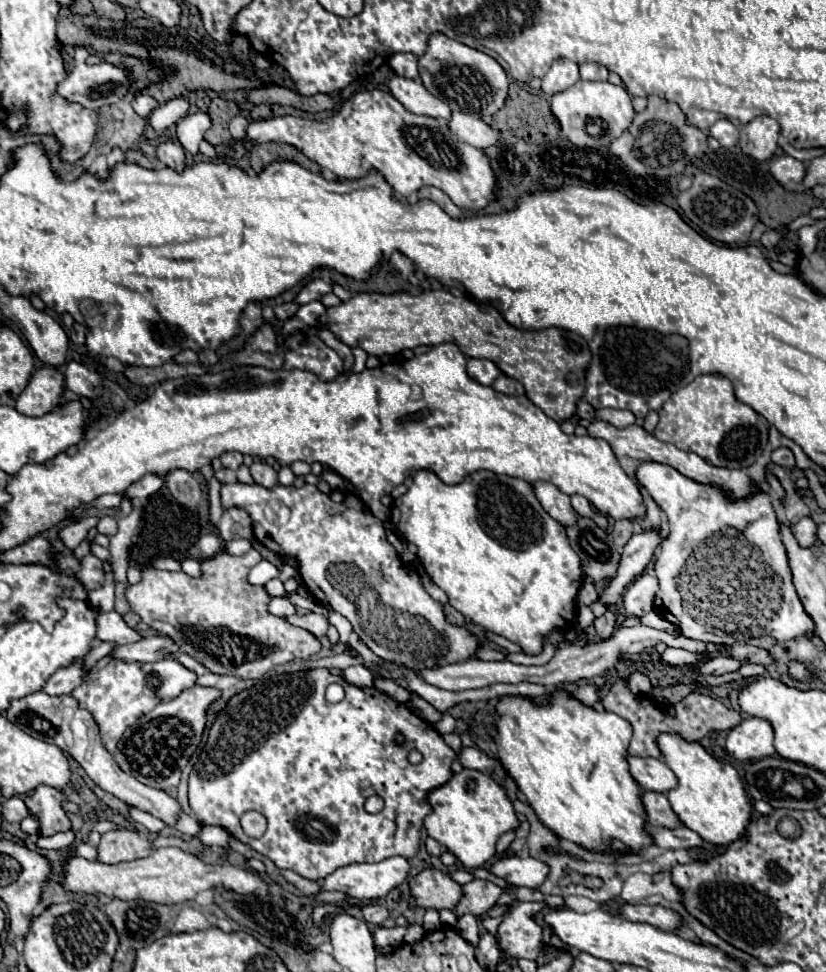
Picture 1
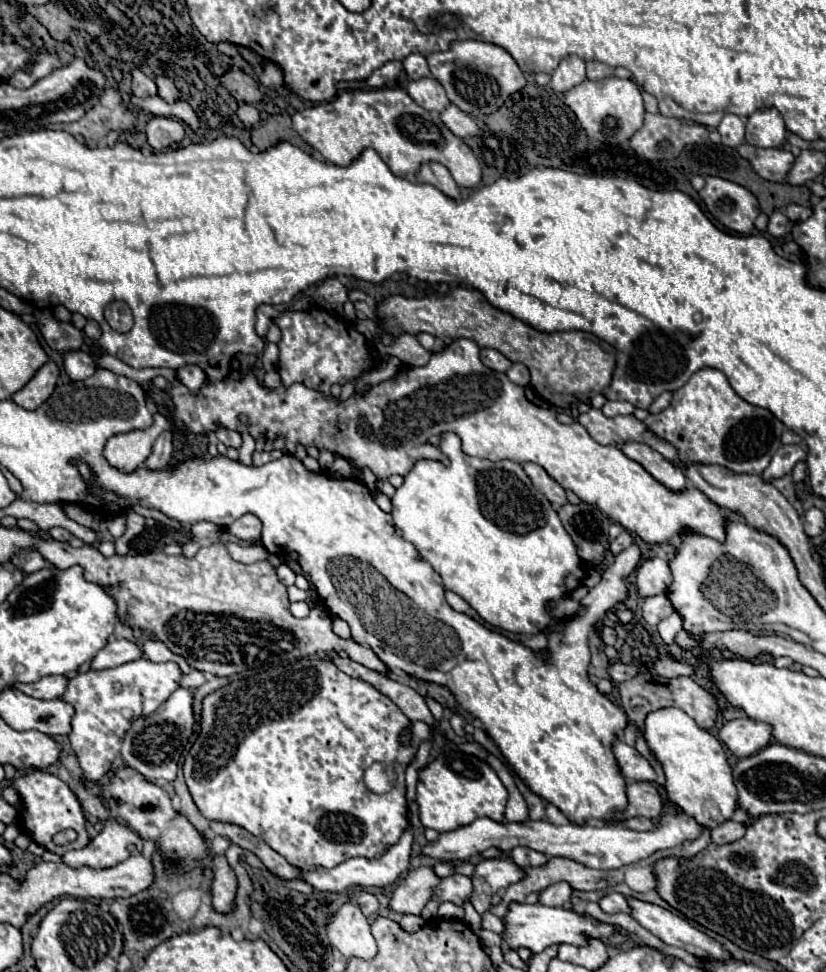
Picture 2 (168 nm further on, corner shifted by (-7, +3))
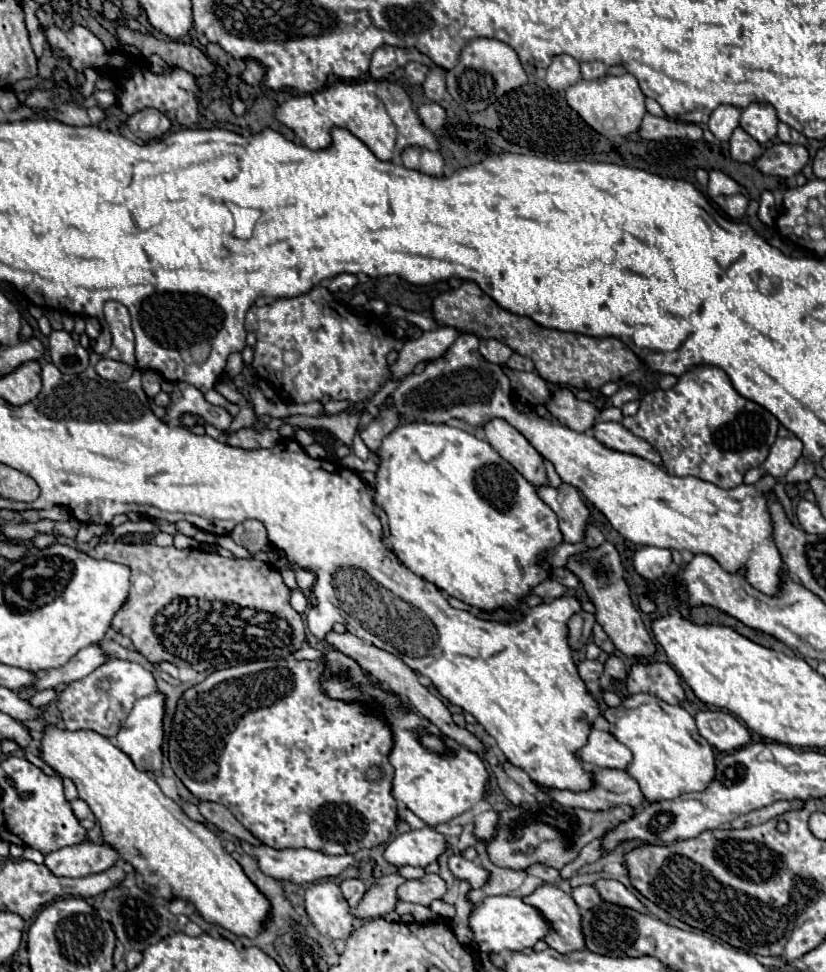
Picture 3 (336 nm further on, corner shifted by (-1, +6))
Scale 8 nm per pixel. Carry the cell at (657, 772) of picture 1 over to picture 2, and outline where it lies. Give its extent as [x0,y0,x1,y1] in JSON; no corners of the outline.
[614,740,656,782]

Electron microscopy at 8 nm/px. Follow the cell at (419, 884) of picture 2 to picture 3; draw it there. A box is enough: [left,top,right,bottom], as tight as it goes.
[350,873,404,919]

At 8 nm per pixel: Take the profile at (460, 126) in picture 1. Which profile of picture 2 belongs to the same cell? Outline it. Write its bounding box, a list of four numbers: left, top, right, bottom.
[440,104,480,138]

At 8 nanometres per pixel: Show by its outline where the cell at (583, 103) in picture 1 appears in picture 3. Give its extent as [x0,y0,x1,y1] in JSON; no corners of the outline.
[566,73,646,137]

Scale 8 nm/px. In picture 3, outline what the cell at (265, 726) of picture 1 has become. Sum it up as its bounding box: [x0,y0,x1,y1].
[168,659,398,855]

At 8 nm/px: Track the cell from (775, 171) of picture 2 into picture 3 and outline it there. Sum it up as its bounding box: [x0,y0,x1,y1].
[730,127,762,163]

